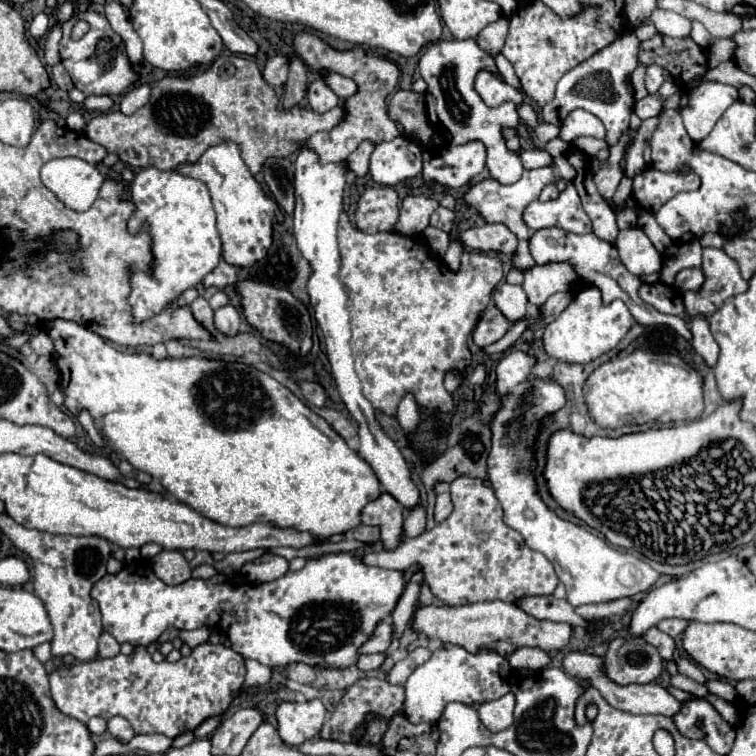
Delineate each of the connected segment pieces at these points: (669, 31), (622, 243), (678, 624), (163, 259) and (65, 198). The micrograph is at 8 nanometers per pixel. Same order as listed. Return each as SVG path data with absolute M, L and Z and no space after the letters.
M656 9L652 13L652 23L658 29L658 33L668 35L668 37L688 37L690 35L690 19L674 13L674 11L664 11Z
M630 227L620 231L616 249L620 253L622 263L632 275L642 277L642 275L658 273L664 265L662 253L656 251L652 241L648 239L648 235L644 235L644 231L640 231L640 227Z
M662 619L656 627L664 633L668 633L670 637L676 637L688 627L688 621L684 621L684 619Z
M148 165L136 173L130 195L136 209L128 221L128 233L138 235L146 229L152 239L152 263L148 271L128 267L132 287L128 305L132 307L134 323L142 323L164 311L164 307L174 303L174 299L178 299L186 289L196 287L204 275L220 263L222 243L214 229L216 217L210 191L202 181Z
M76 157L52 159L42 167L42 183L72 211L88 211L104 183L100 171Z

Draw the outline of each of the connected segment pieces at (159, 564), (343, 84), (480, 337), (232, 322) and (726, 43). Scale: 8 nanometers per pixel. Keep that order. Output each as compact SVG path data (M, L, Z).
M162 551L152 559L152 569L158 579L168 585L180 585L190 579L190 565L178 551Z
M326 73L324 79L328 79L328 87L332 87L332 91L336 91L340 99L346 99L356 93L356 83L348 77L342 77L338 73Z
M490 305L486 309L486 315L480 317L474 333L472 333L472 341L478 345L478 347L488 347L492 343L496 343L510 327L510 321L494 307Z
M224 305L214 313L214 327L228 337L234 337L238 333L240 321L242 321L242 315L232 305Z
M716 39L712 47L708 49L708 67L716 67L721 62L732 59L732 51L736 51L736 41L734 39Z

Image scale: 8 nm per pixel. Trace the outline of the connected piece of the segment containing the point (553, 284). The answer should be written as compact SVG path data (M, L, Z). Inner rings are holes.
M548 263L548 265L534 265L532 269L524 271L522 289L528 295L528 301L536 307L544 305L546 299L558 291L570 291L572 283L576 281L576 273L568 263Z

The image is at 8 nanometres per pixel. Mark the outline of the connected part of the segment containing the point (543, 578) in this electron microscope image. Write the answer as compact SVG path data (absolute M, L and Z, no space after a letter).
M458 477L456 481L450 483L450 497L454 503L454 511L450 513L448 519L438 523L434 529L422 533L420 537L404 541L402 547L398 547L396 551L378 551L378 553L370 551L362 557L362 561L370 567L384 567L384 569L406 569L414 563L420 563L426 571L426 583L430 591L440 601L452 607L470 605L478 601L496 601L496 599L514 603L516 599L522 599L522 597L554 593L558 585L558 577L554 573L552 563L538 551L532 551L524 543L524 537L504 523L504 511L500 511L500 503L492 489L484 487L480 479Z

